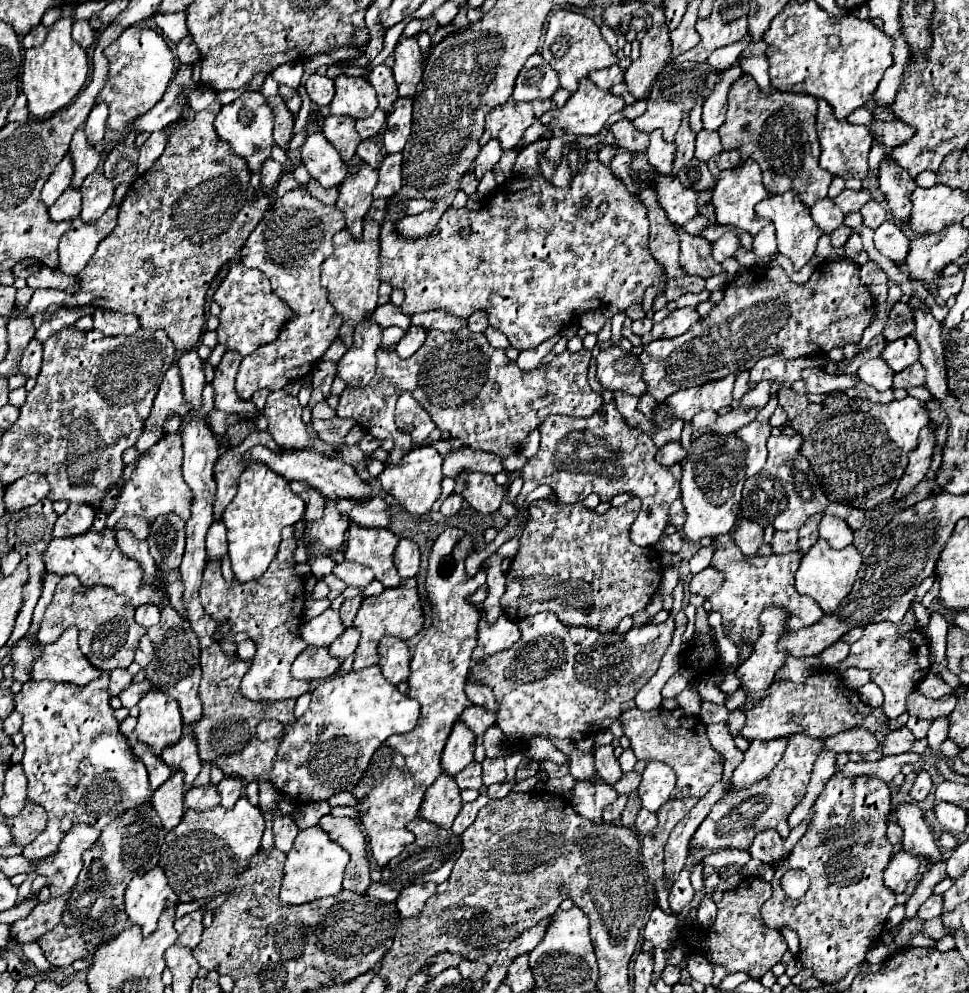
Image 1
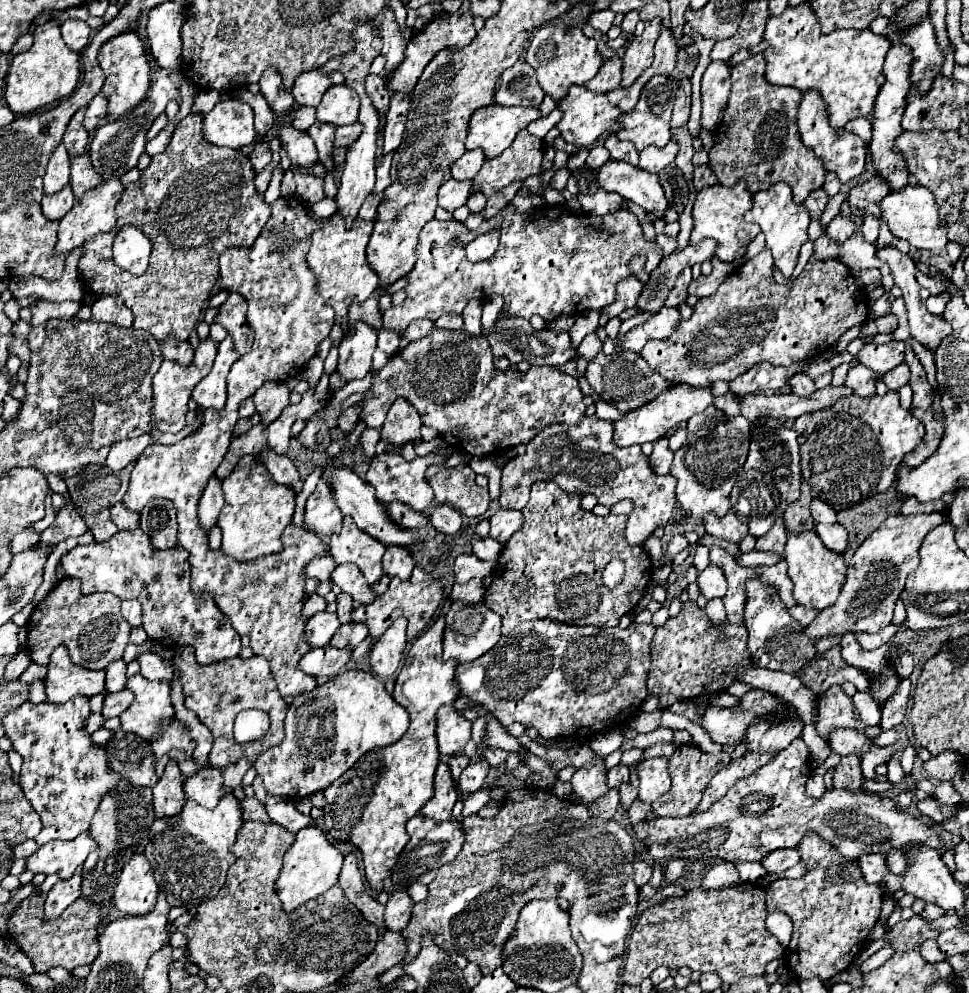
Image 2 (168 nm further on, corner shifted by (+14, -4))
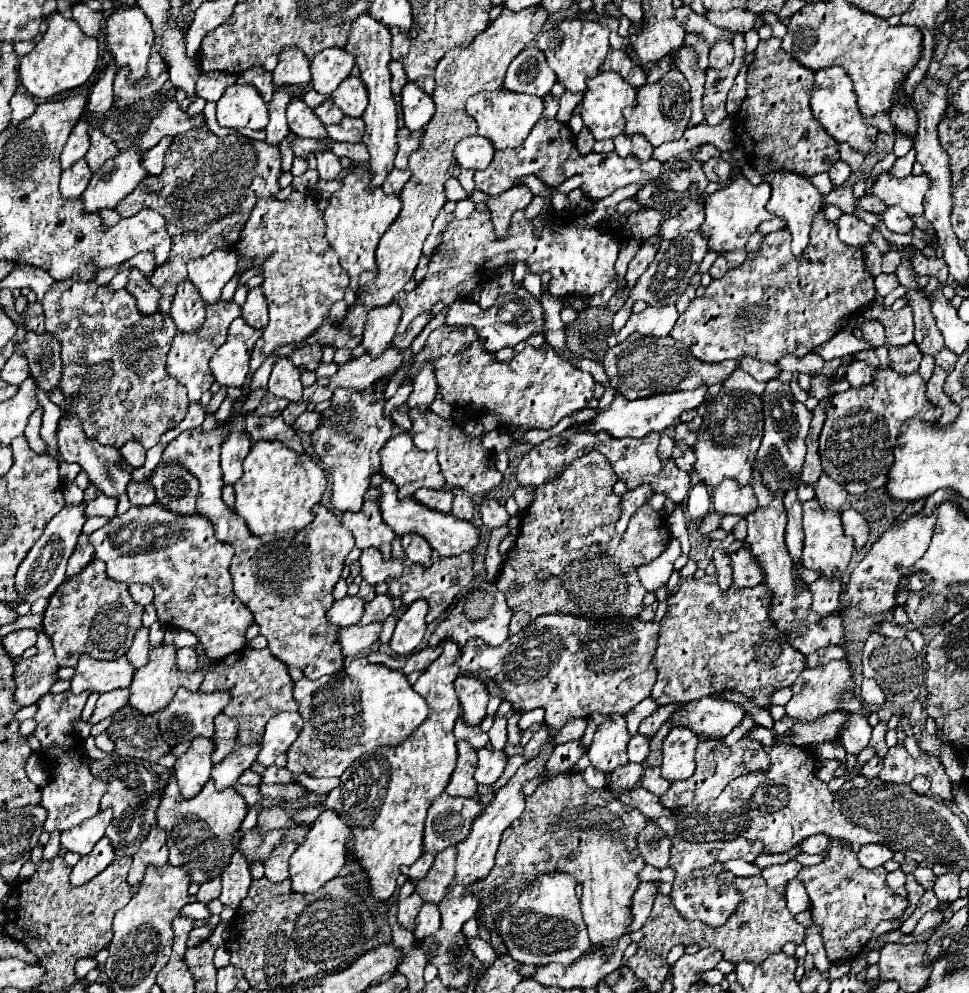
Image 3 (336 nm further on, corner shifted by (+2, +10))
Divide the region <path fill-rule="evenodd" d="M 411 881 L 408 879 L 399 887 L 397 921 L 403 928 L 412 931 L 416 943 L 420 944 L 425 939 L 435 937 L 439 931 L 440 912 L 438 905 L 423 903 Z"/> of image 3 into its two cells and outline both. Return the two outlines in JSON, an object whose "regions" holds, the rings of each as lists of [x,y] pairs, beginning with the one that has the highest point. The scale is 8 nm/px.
{"regions":[[[[408,879],[403,886],[399,887],[399,896],[397,896],[398,913],[397,921],[406,930],[414,930],[416,925],[416,916],[423,906],[423,899],[417,894],[416,886]]],[[[424,903],[419,914],[416,916],[415,935],[416,943],[425,942],[425,939],[435,937],[440,927],[440,912],[438,905]]]]}

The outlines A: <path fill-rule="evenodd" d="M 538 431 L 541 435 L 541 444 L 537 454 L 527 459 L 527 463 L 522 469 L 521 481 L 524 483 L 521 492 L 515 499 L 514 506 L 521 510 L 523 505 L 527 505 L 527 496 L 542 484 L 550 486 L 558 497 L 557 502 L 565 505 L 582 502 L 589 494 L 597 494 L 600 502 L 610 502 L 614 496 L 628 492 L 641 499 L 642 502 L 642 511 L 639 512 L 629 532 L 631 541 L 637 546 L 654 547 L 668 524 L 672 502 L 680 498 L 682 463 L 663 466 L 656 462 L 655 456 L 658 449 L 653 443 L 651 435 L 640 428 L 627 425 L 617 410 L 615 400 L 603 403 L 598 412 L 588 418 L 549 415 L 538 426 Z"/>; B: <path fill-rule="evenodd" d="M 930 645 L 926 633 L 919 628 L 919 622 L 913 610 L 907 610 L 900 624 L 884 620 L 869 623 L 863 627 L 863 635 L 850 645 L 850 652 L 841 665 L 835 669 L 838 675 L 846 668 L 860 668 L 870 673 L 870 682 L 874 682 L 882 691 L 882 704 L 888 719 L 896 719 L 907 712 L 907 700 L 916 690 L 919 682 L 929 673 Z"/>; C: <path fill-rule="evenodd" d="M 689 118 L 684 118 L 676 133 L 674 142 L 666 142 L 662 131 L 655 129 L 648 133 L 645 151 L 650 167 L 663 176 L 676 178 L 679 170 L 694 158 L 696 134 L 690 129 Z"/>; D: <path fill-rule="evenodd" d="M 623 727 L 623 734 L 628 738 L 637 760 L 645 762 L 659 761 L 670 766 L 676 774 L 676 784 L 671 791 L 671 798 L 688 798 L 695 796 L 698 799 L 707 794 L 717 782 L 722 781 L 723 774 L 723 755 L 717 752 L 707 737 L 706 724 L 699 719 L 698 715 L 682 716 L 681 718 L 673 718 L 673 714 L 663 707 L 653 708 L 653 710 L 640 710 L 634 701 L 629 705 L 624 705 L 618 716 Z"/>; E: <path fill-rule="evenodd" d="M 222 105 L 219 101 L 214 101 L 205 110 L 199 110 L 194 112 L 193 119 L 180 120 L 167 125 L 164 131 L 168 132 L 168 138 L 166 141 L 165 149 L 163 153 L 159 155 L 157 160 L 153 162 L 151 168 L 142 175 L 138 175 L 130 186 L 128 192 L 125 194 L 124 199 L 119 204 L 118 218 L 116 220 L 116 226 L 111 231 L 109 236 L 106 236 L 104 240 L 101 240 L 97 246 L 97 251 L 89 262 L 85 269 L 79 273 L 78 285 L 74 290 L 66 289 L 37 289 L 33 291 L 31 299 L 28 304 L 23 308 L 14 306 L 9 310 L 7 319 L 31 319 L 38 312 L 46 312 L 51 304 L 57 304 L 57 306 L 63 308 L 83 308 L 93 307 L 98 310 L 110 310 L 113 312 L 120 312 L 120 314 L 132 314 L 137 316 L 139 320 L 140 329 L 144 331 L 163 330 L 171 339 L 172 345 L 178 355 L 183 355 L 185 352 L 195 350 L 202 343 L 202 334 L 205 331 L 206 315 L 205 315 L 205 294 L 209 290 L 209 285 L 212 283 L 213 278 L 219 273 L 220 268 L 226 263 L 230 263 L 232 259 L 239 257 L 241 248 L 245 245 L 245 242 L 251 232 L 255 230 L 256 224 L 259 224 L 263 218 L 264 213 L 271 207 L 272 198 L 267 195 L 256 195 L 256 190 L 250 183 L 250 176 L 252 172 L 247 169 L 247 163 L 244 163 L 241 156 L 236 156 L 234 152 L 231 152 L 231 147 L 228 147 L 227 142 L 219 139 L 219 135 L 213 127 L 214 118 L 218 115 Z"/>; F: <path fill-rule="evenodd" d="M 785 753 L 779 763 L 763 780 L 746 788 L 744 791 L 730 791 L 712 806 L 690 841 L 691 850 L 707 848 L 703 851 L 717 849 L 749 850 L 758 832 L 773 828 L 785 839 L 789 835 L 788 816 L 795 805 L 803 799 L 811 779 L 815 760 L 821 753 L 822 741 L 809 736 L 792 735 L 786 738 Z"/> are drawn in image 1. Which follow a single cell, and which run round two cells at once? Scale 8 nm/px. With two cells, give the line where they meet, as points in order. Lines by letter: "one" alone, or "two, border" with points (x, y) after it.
A: one
B: one
C: two, border (674, 142), (675, 149), (670, 175)
D: one
E: one
F: one

